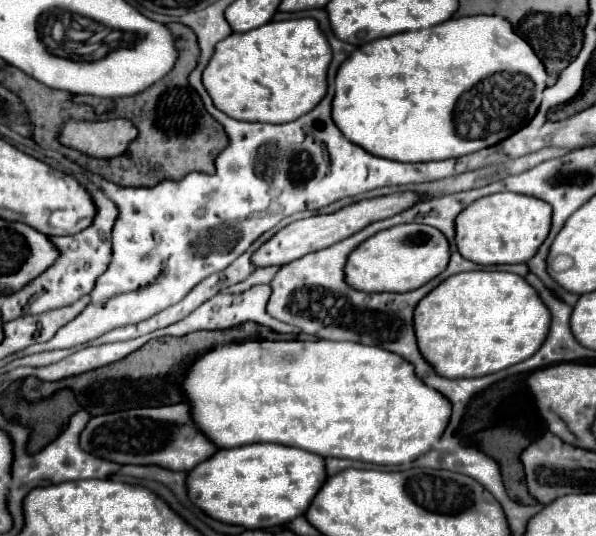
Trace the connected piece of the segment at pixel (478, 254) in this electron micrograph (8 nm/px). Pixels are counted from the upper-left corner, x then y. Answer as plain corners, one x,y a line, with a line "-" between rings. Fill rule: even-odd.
493,193
473,201
455,217
457,251
477,265
527,263
551,229
551,205
519,193

